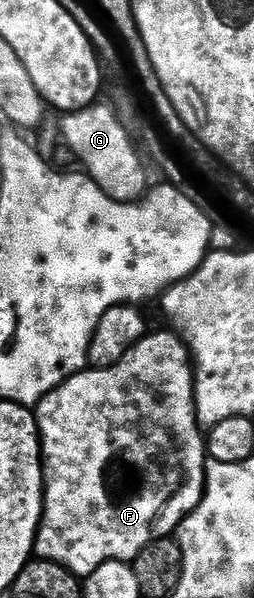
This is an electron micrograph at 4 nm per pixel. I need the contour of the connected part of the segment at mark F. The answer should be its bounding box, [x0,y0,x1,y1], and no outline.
[34,330,208,577]

